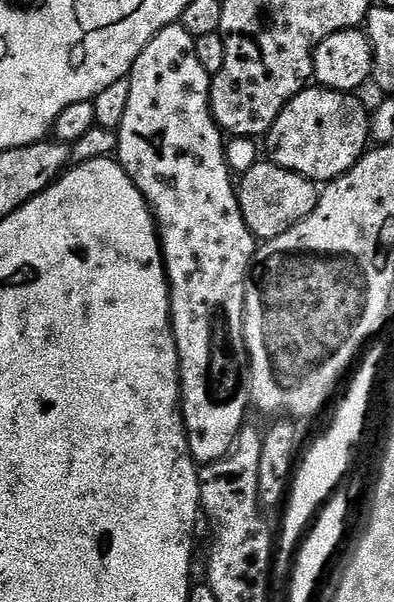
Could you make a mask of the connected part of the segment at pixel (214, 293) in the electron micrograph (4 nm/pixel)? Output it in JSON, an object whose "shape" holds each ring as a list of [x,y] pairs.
{"shape":[[[181,23],[169,24],[164,30],[160,30],[148,42],[148,46],[144,46],[144,50],[136,58],[136,62],[132,66],[129,74],[130,89],[128,90],[128,107],[124,109],[124,118],[117,126],[118,133],[118,151],[116,159],[121,164],[123,170],[128,174],[128,178],[136,186],[136,190],[146,200],[146,205],[150,208],[150,214],[154,218],[154,226],[158,230],[158,243],[162,246],[162,260],[166,263],[166,280],[170,283],[170,325],[174,331],[174,341],[178,347],[178,379],[180,381],[180,403],[182,406],[182,423],[186,425],[186,437],[188,438],[188,446],[191,454],[194,455],[195,461],[199,465],[211,464],[220,458],[224,458],[234,448],[234,443],[238,437],[238,433],[242,431],[246,420],[246,408],[248,412],[248,380],[244,373],[248,368],[248,361],[246,359],[246,339],[242,333],[242,319],[244,318],[244,302],[246,301],[246,276],[250,272],[250,264],[254,261],[254,250],[256,247],[256,237],[248,230],[248,226],[244,222],[244,214],[240,210],[240,202],[238,201],[238,194],[236,191],[235,181],[230,181],[231,165],[226,159],[226,150],[224,147],[224,136],[217,124],[214,122],[214,115],[210,113],[210,85],[212,77],[204,70],[204,66],[200,66],[200,61],[196,59],[196,46],[194,45],[194,36],[188,34],[188,30],[183,28]]]}

